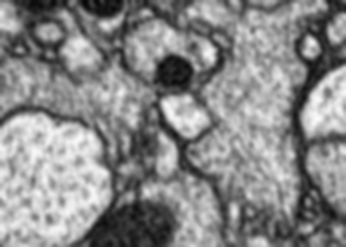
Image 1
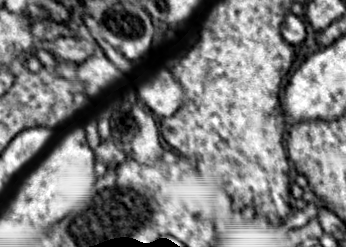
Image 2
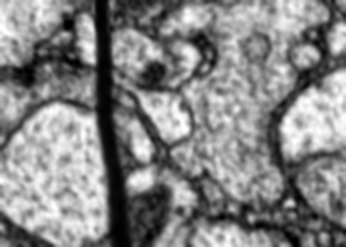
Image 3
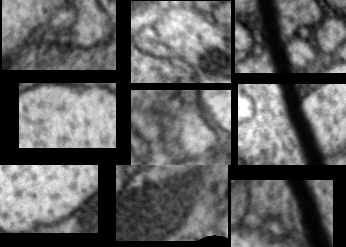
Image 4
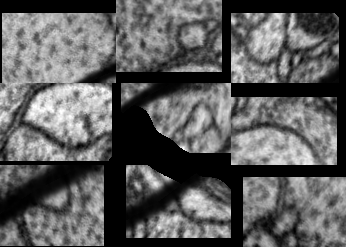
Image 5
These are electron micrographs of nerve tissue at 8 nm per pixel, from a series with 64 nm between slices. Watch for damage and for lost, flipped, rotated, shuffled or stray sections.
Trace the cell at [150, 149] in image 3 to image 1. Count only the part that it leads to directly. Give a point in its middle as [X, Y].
[156, 150]

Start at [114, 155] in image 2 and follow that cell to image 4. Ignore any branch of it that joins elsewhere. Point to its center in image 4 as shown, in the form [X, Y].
[158, 160]

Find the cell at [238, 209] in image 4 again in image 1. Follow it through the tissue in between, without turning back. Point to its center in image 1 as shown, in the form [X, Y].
[233, 209]

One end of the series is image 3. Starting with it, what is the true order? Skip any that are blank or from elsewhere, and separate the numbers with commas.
3, 4, 5, 1, 2

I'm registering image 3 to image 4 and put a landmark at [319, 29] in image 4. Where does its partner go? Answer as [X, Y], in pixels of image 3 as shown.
[327, 31]

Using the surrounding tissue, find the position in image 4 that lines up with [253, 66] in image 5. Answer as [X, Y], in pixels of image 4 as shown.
[96, 50]

